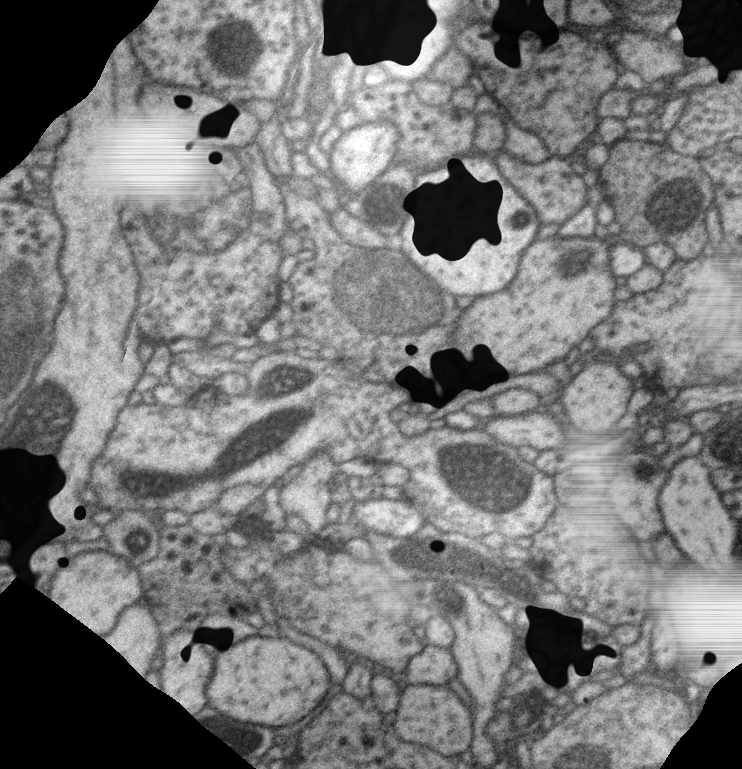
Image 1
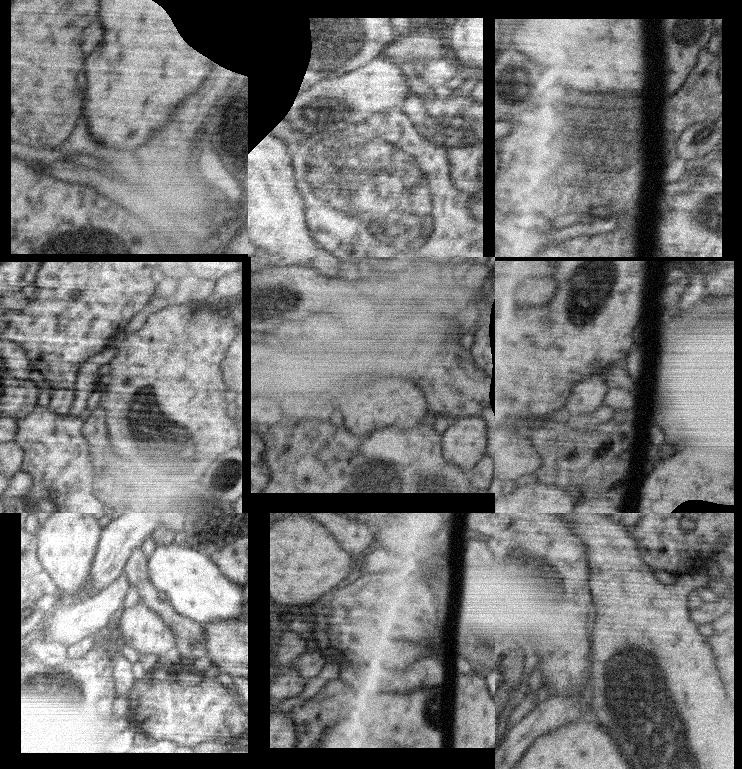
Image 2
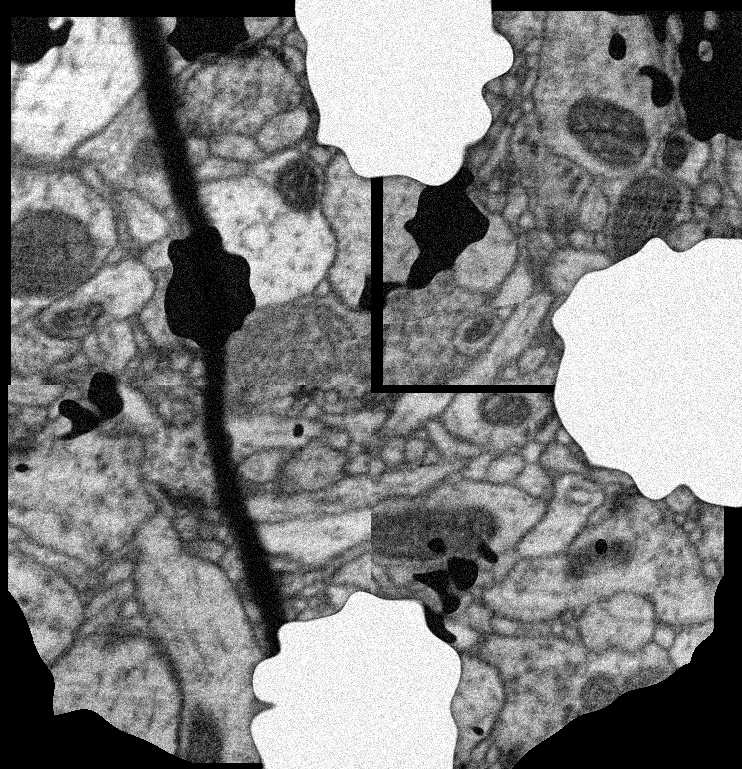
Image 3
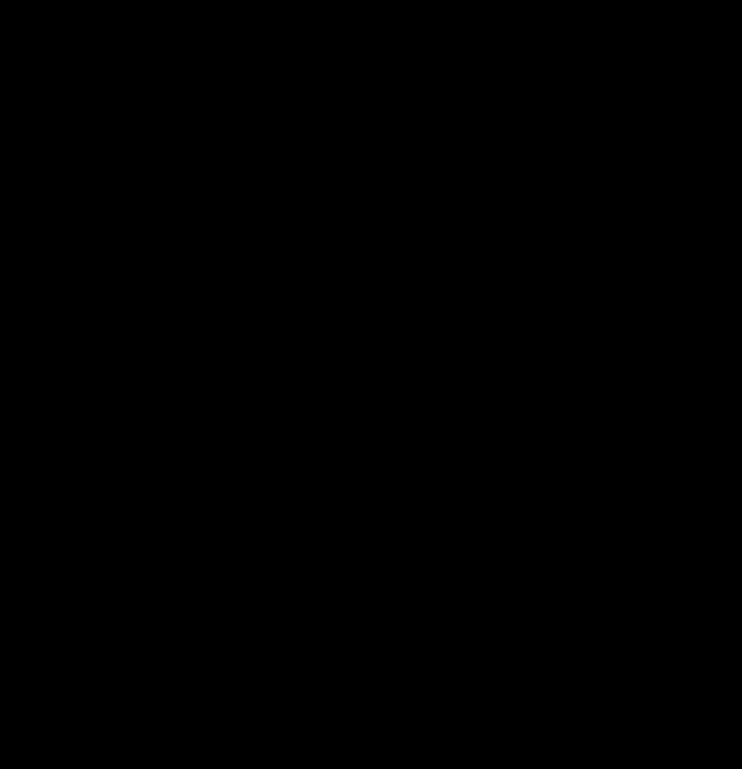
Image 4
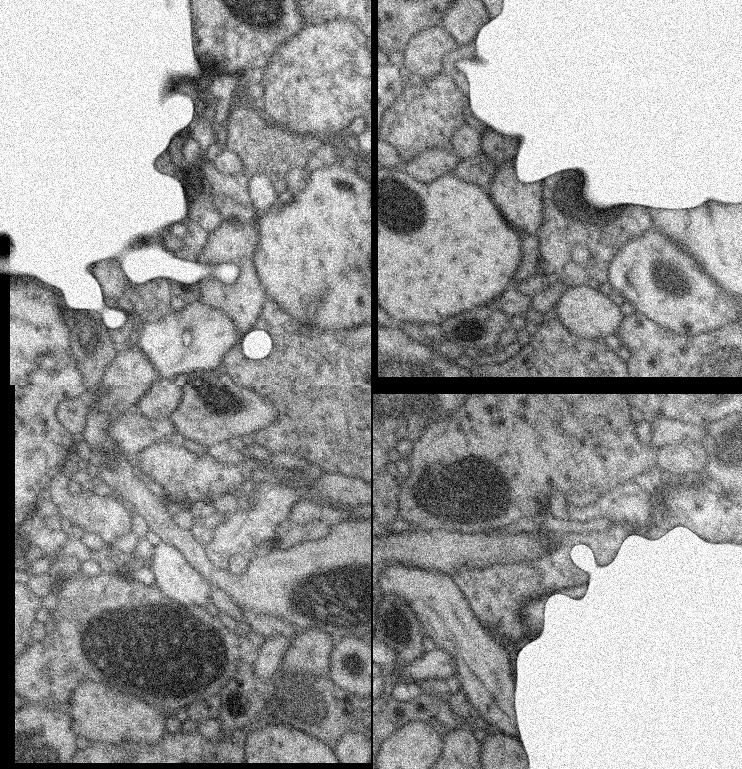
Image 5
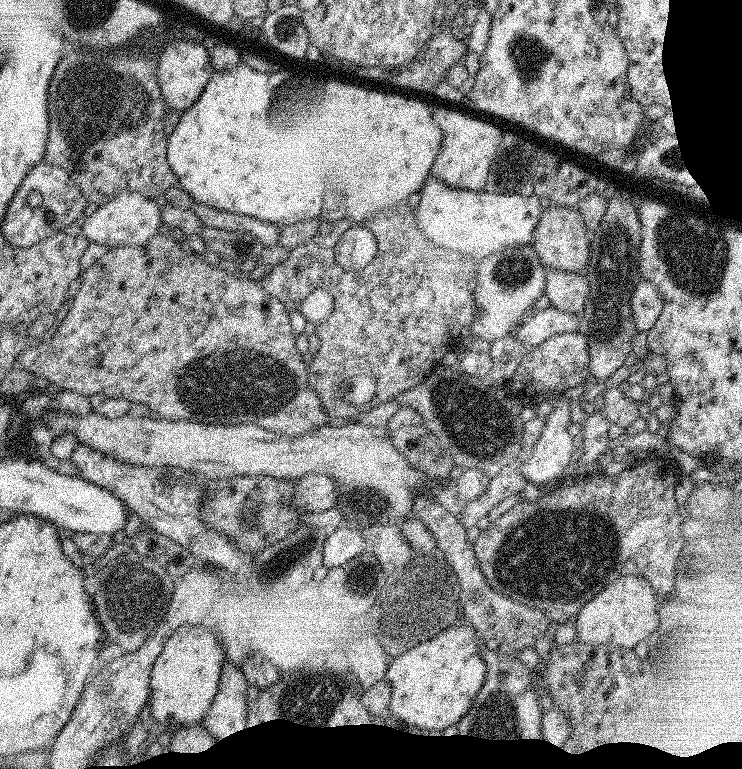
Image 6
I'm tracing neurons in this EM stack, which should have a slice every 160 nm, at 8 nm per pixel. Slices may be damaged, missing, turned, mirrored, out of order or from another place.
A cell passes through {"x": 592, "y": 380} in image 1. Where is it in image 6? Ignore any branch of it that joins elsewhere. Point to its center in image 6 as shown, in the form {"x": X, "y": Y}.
{"x": 471, "y": 133}

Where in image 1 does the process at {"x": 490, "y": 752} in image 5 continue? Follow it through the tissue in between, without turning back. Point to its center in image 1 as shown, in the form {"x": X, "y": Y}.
{"x": 89, "y": 594}

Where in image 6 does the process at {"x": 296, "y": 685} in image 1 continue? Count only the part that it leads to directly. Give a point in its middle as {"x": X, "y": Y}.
{"x": 434, "y": 684}

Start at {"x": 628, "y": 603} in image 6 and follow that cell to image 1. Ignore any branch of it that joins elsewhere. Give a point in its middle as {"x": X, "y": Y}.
{"x": 431, "y": 716}

